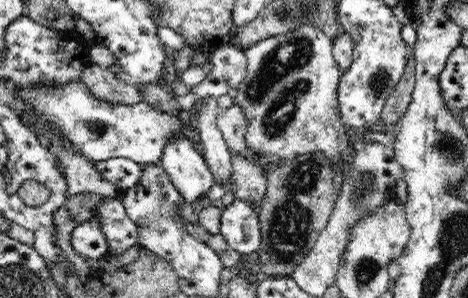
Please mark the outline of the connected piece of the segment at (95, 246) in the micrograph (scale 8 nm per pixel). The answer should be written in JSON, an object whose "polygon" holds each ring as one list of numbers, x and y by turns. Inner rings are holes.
{"polygon":[[94,218,80,223,71,233,71,246,81,257,100,259,108,253,107,240,99,222]]}

